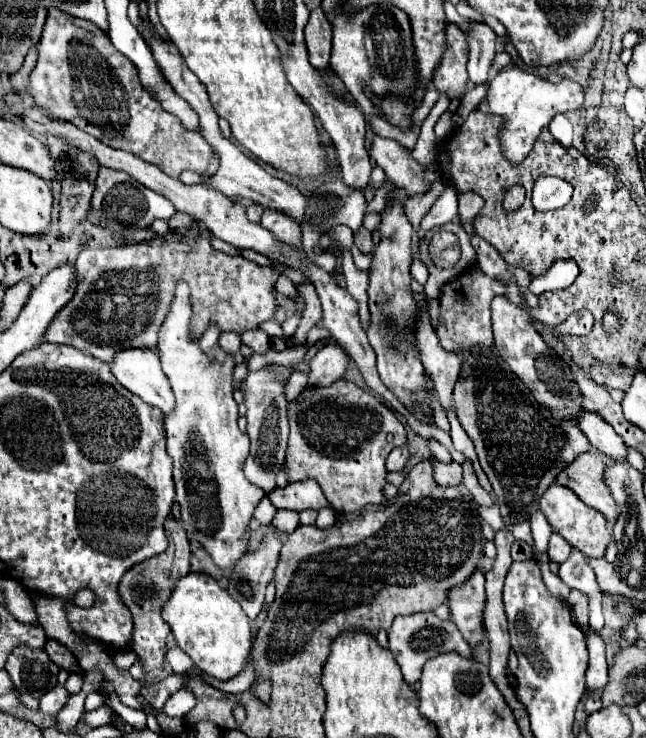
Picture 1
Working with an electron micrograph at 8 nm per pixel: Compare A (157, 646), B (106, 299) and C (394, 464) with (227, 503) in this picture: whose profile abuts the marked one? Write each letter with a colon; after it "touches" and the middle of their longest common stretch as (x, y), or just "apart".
A: touches (185, 530)
B: touches (169, 311)
C: apart

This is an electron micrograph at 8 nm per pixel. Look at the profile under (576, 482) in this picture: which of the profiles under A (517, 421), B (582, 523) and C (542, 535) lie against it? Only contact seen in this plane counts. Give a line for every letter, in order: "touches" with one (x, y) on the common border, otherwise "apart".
A: touches (569, 463)
B: touches (583, 501)
C: apart

